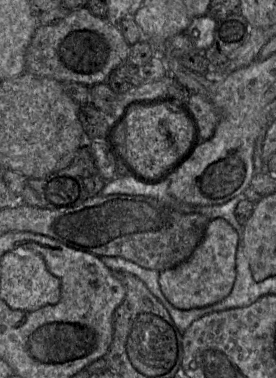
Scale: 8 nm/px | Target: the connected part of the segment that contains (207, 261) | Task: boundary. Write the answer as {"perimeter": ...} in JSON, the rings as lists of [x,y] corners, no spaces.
{"perimeter":[[[223,218],[211,219],[192,254],[178,265],[159,271],[159,285],[166,299],[177,309],[206,307],[226,298],[236,278],[237,231]]]}

